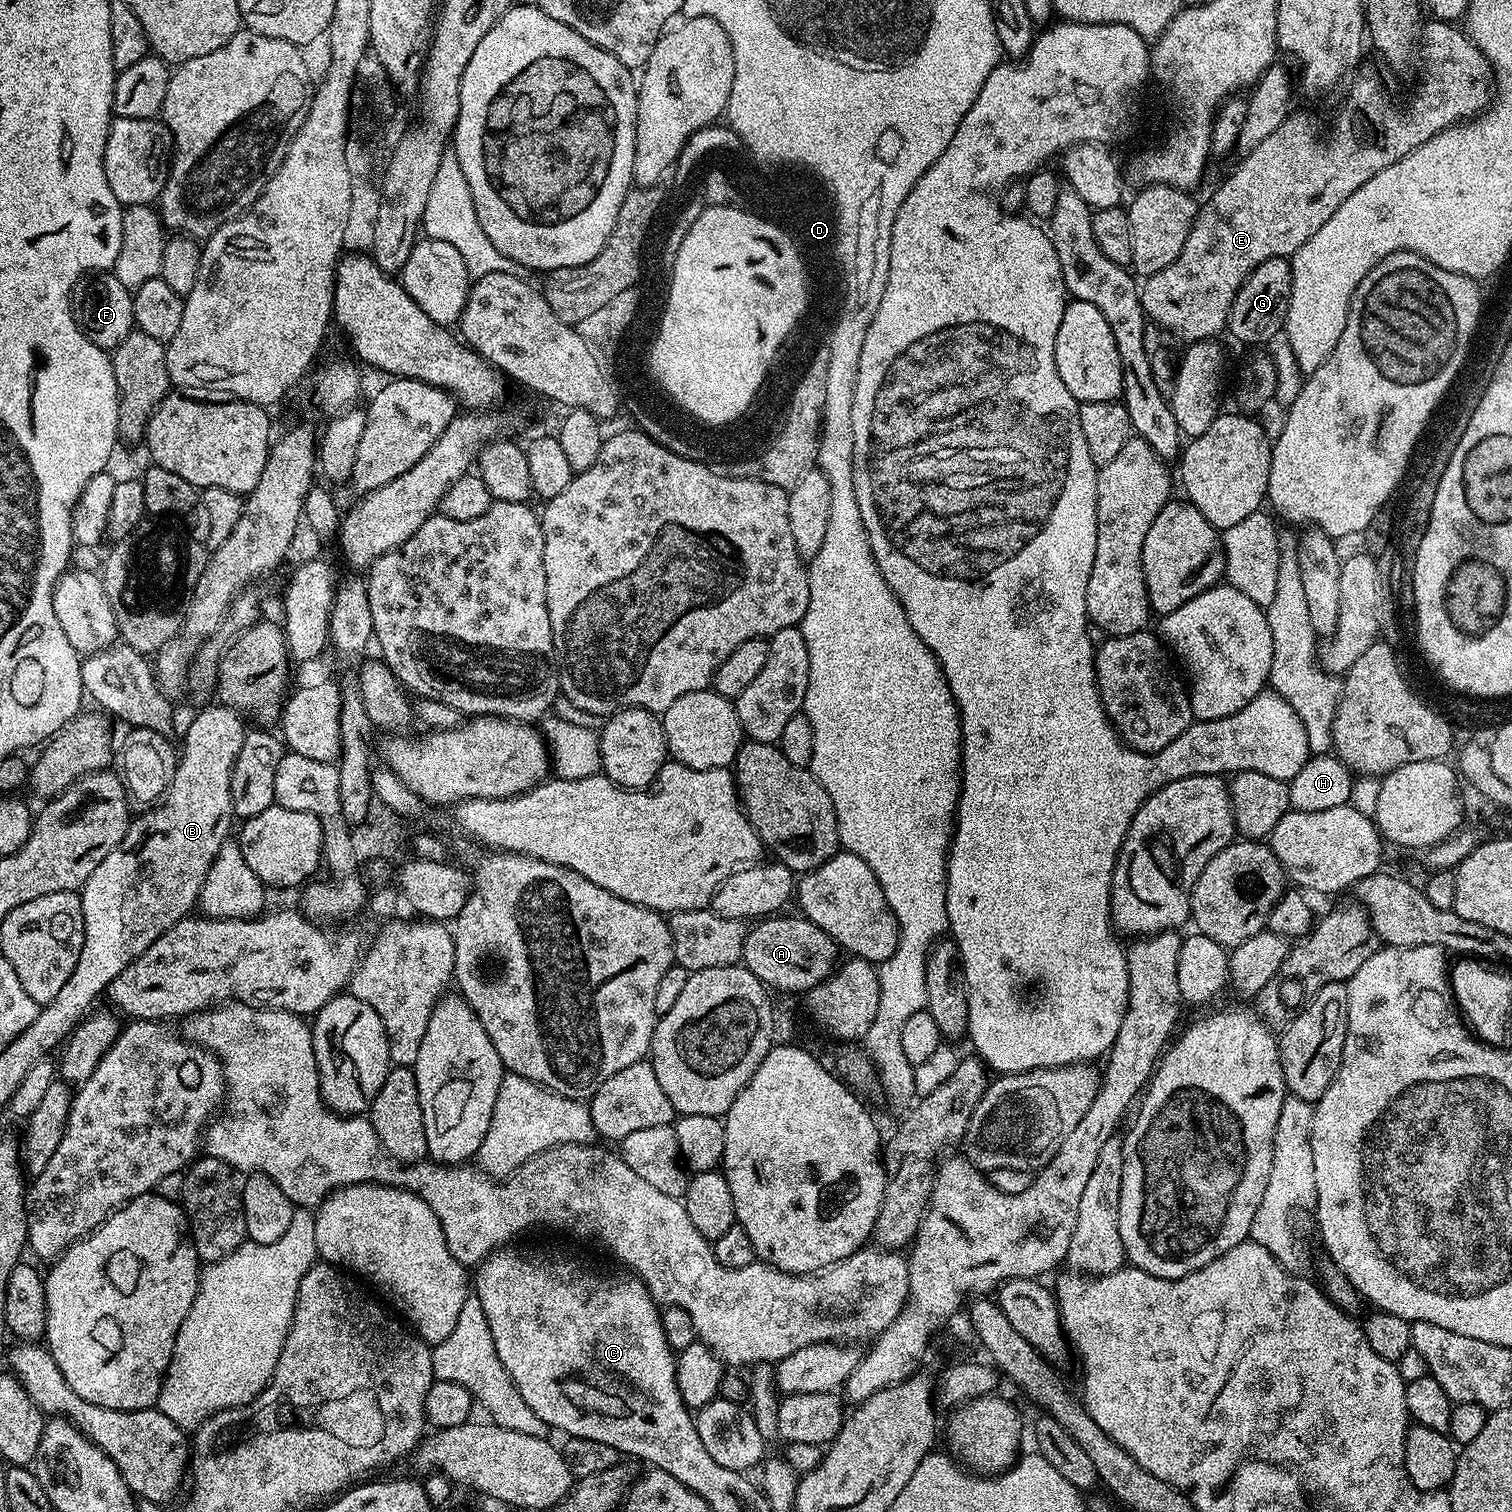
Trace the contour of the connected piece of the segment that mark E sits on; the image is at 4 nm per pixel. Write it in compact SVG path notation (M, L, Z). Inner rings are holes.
M1435 18L1429 21L1422 28L1424 73L1416 88L1416 97L1405 106L1404 112L1388 97L1378 77L1353 75L1352 85L1344 96L1344 108L1337 110L1332 133L1325 138L1324 144L1320 141L1319 130L1306 117L1289 114L1274 134L1269 134L1261 144L1254 146L1254 150L1243 153L1241 160L1244 161L1225 178L1224 185L1205 204L1203 201L1179 258L1166 266L1166 270L1158 270L1158 274L1143 281L1139 289L1140 301L1145 317L1155 327L1185 342L1219 337L1219 332L1227 329L1228 315L1238 290L1250 273L1262 266L1262 262L1296 252L1312 234L1330 222L1330 214L1334 214L1334 210L1338 210L1338 206L1342 206L1362 182L1370 182L1378 170L1394 166L1394 162L1406 158L1406 154L1434 138L1434 134L1444 128L1465 123L1488 107L1494 96L1494 73L1482 50L1478 50L1478 46L1474 46L1472 39L1455 23Z

